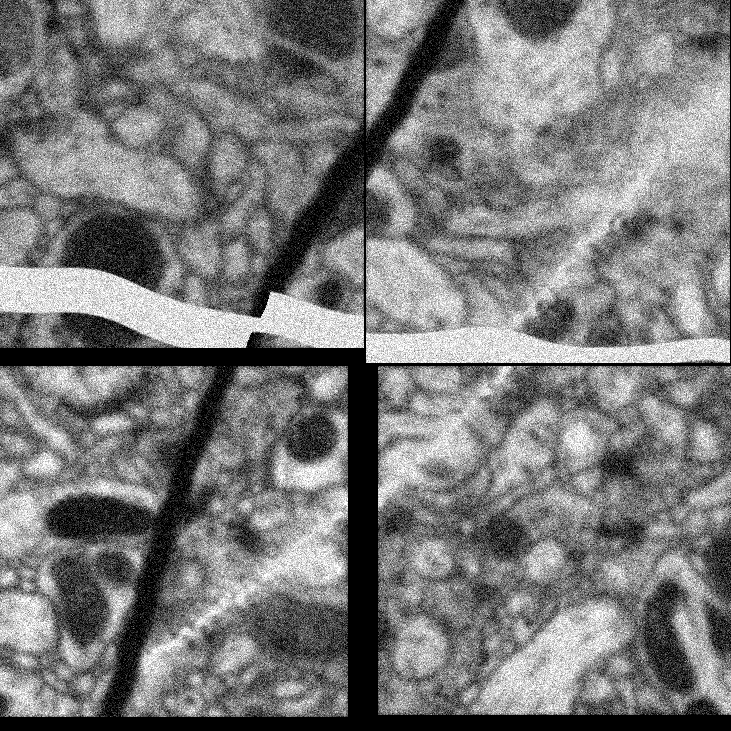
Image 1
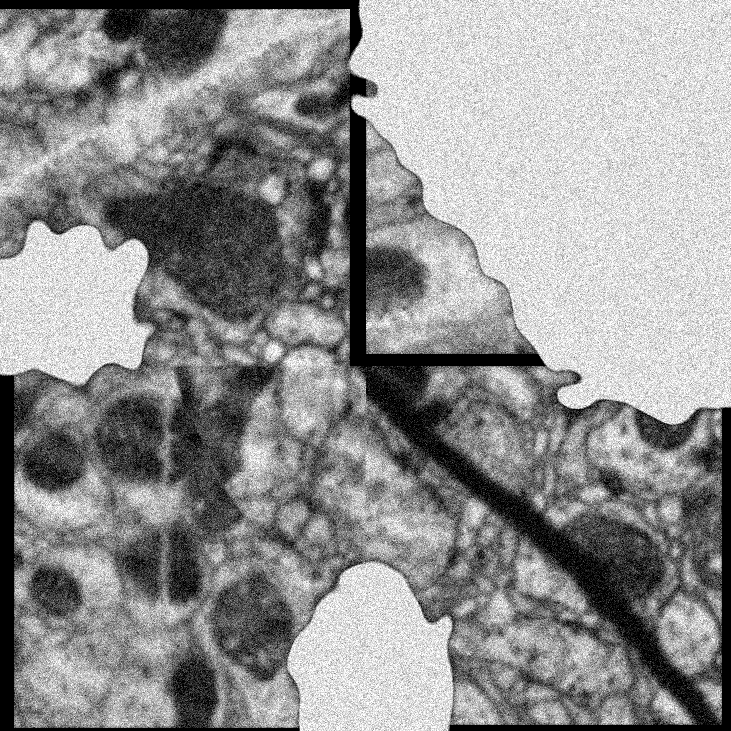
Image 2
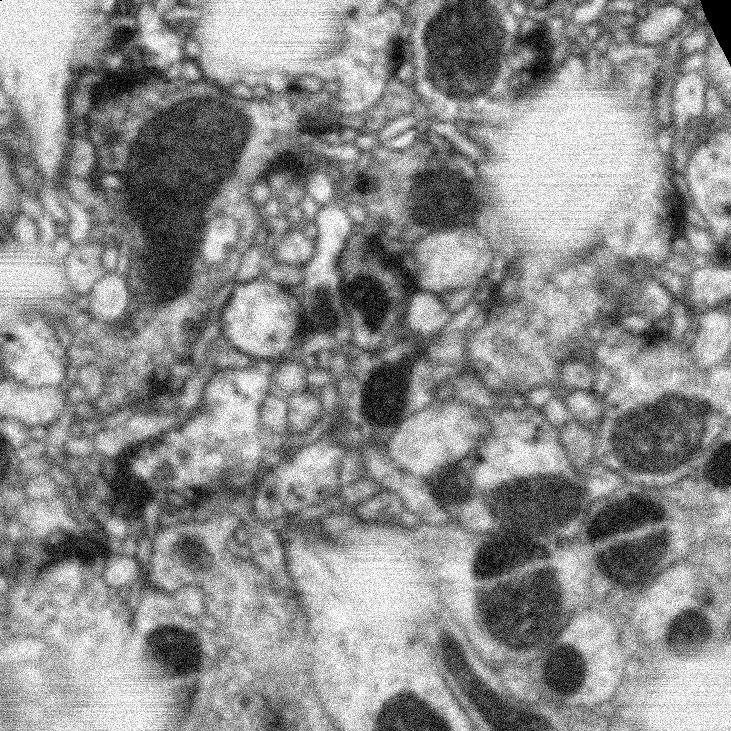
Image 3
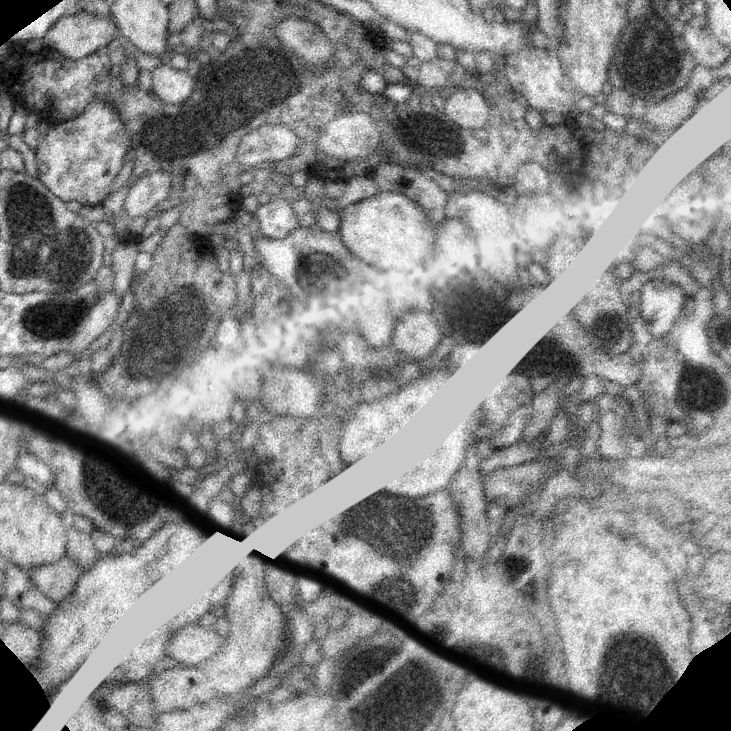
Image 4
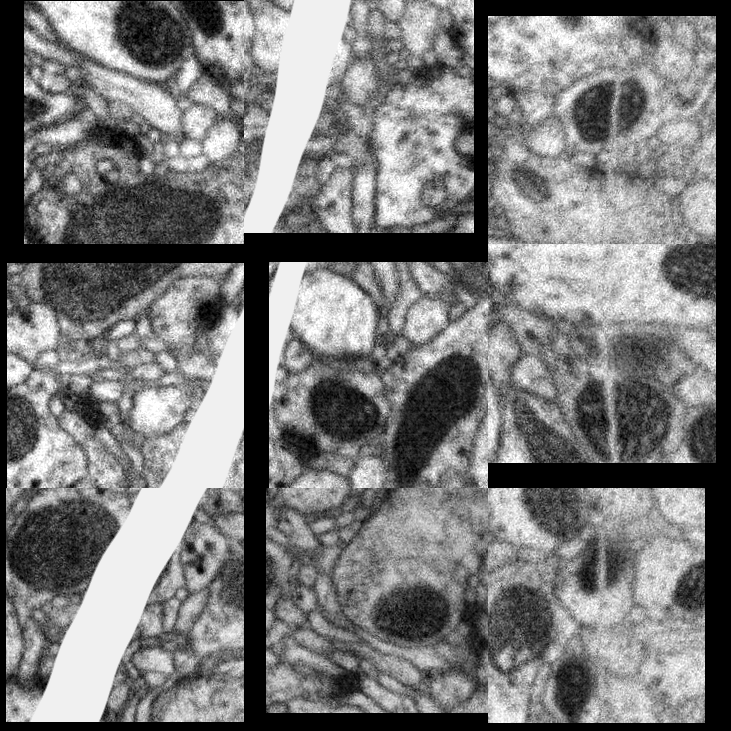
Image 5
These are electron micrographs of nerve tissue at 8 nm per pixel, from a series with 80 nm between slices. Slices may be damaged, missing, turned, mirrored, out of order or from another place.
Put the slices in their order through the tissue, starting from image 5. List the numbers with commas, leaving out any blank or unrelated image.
5, 2, 3, 4, 1

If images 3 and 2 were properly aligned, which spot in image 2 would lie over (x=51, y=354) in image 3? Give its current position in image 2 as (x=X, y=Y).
(x=57, y=81)

